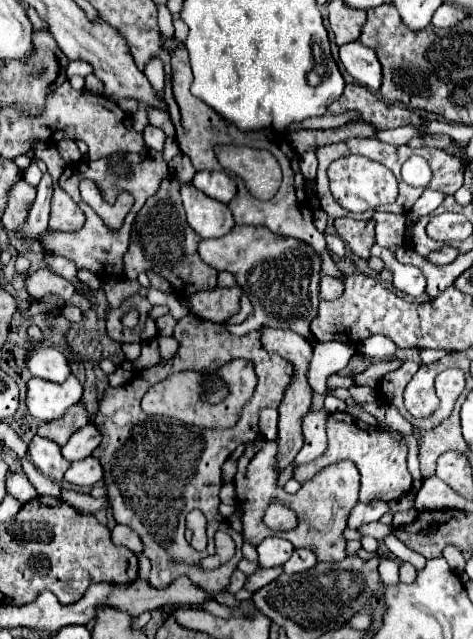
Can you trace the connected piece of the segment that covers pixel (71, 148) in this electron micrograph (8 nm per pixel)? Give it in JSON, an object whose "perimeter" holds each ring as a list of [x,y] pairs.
{"perimeter":[[[63,139],[57,143],[57,151],[59,155],[67,161],[67,163],[75,163],[75,161],[81,161],[81,153],[79,153],[79,147],[75,141],[71,139]]]}

